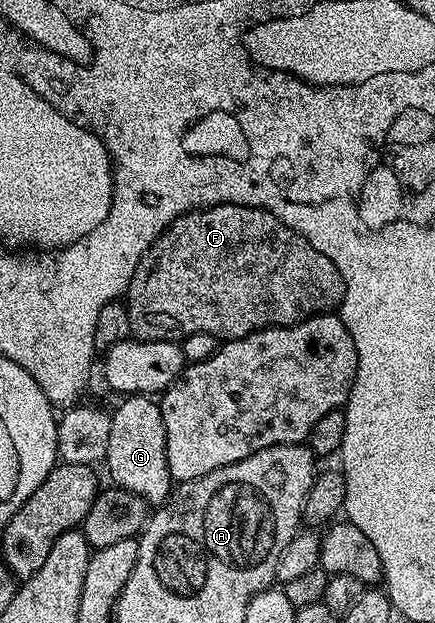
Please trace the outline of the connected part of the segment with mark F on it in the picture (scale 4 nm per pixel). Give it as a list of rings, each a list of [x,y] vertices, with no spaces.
[[[218,203],[214,207],[204,207],[201,211],[187,211],[175,223],[167,227],[166,232],[144,253],[144,257],[138,263],[136,273],[130,282],[130,288],[126,290],[124,302],[128,309],[128,321],[130,322],[130,334],[137,340],[144,342],[160,341],[175,342],[187,339],[192,333],[212,333],[220,341],[227,339],[243,339],[254,331],[263,331],[266,327],[291,327],[297,323],[303,323],[305,319],[311,319],[313,315],[325,315],[341,308],[342,298],[346,292],[346,282],[342,280],[342,274],[306,240],[299,231],[284,225],[280,217],[276,217],[263,207],[245,207],[235,203]]]

